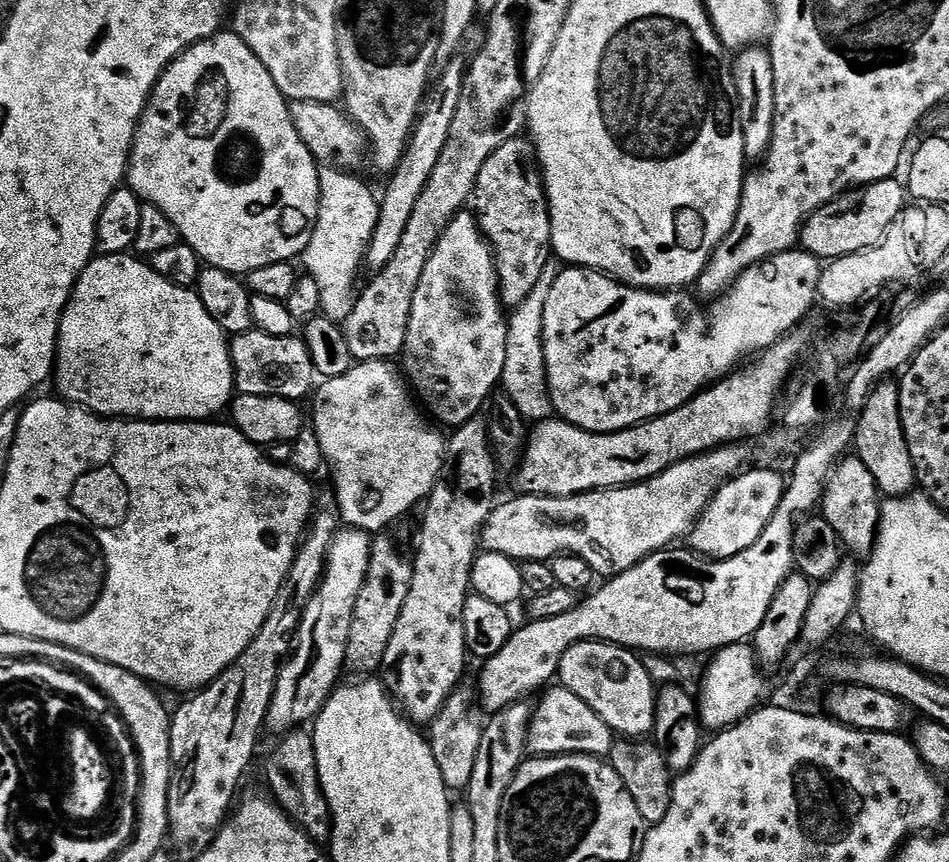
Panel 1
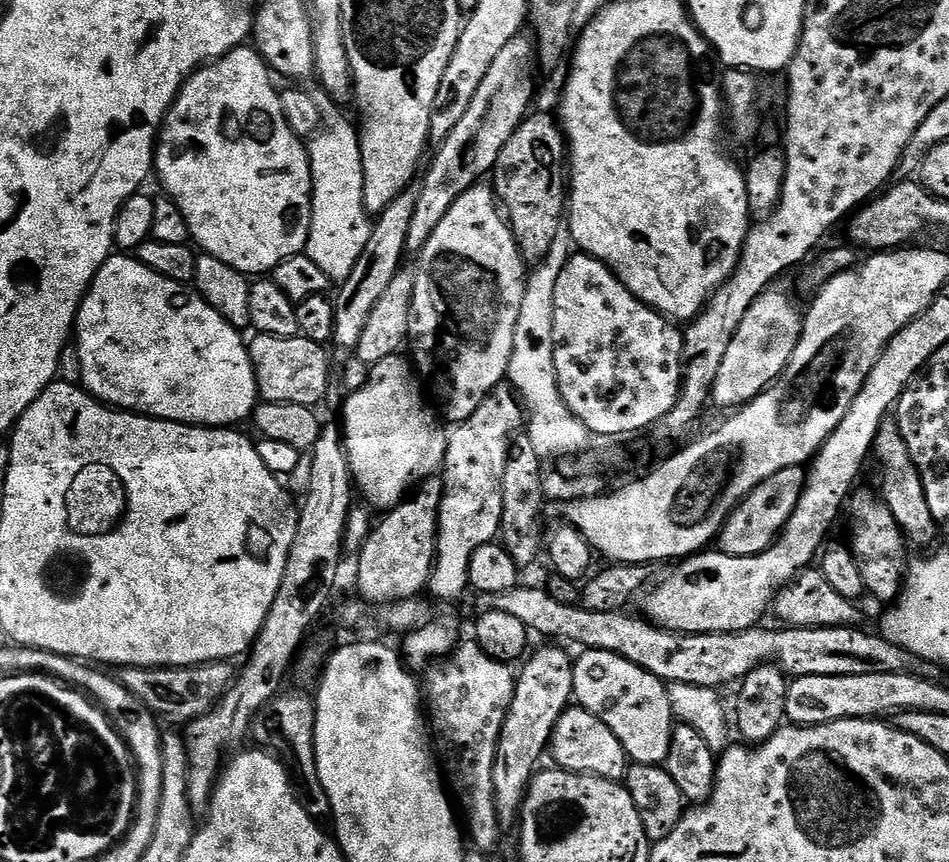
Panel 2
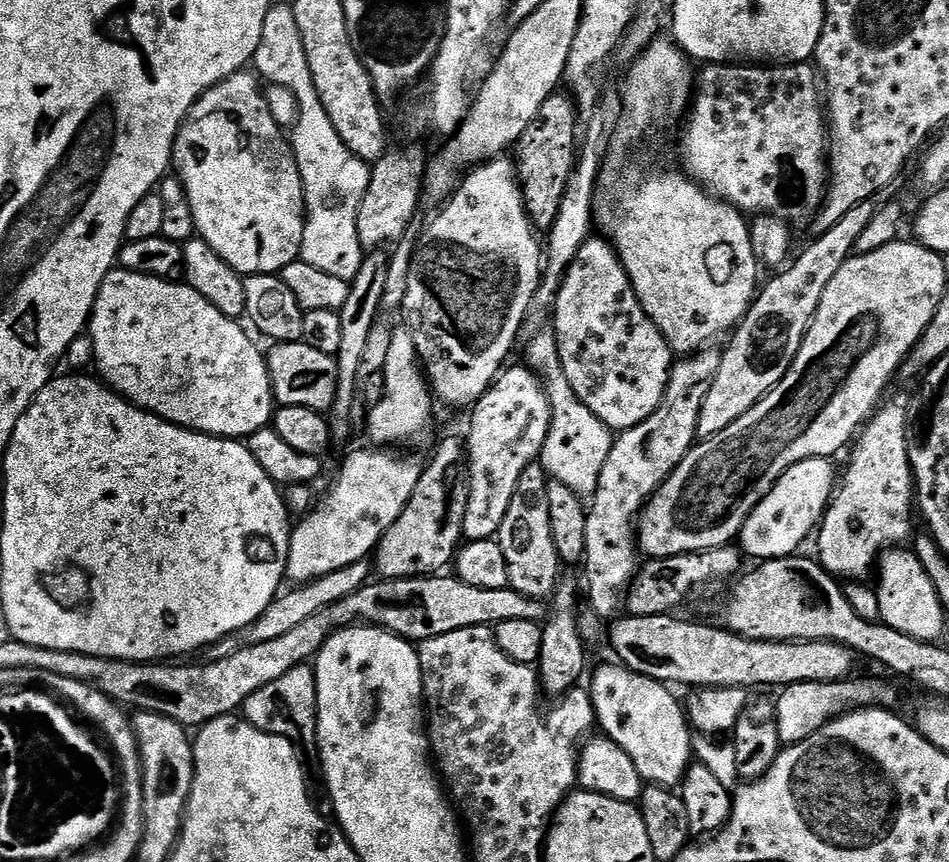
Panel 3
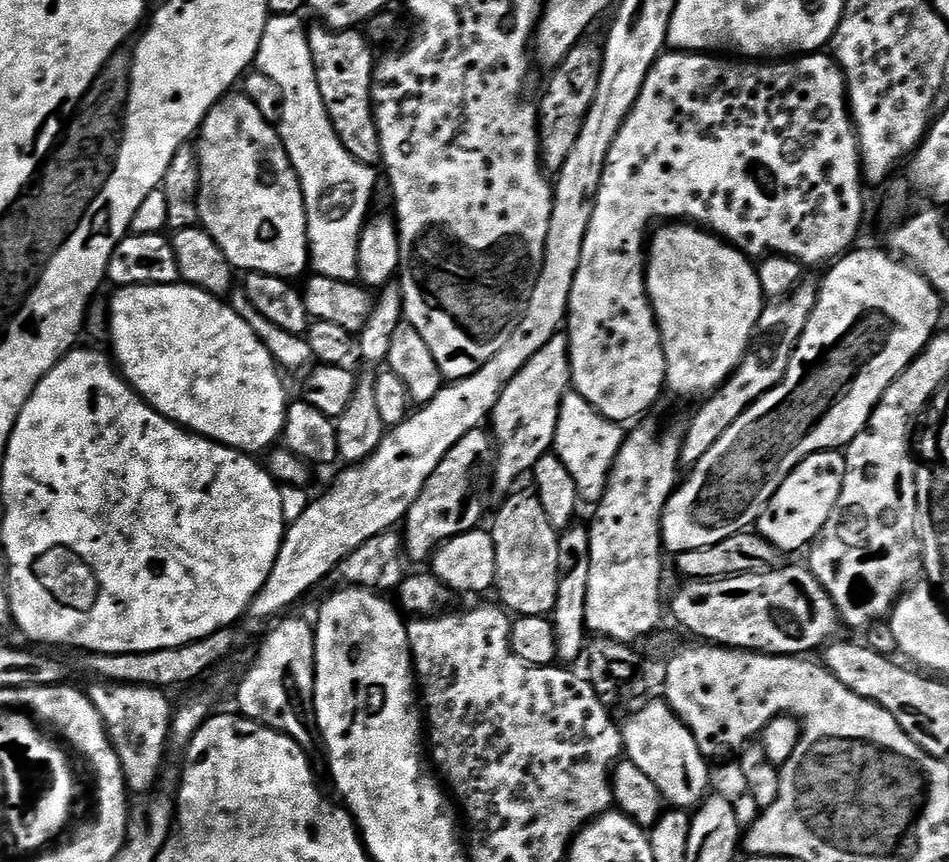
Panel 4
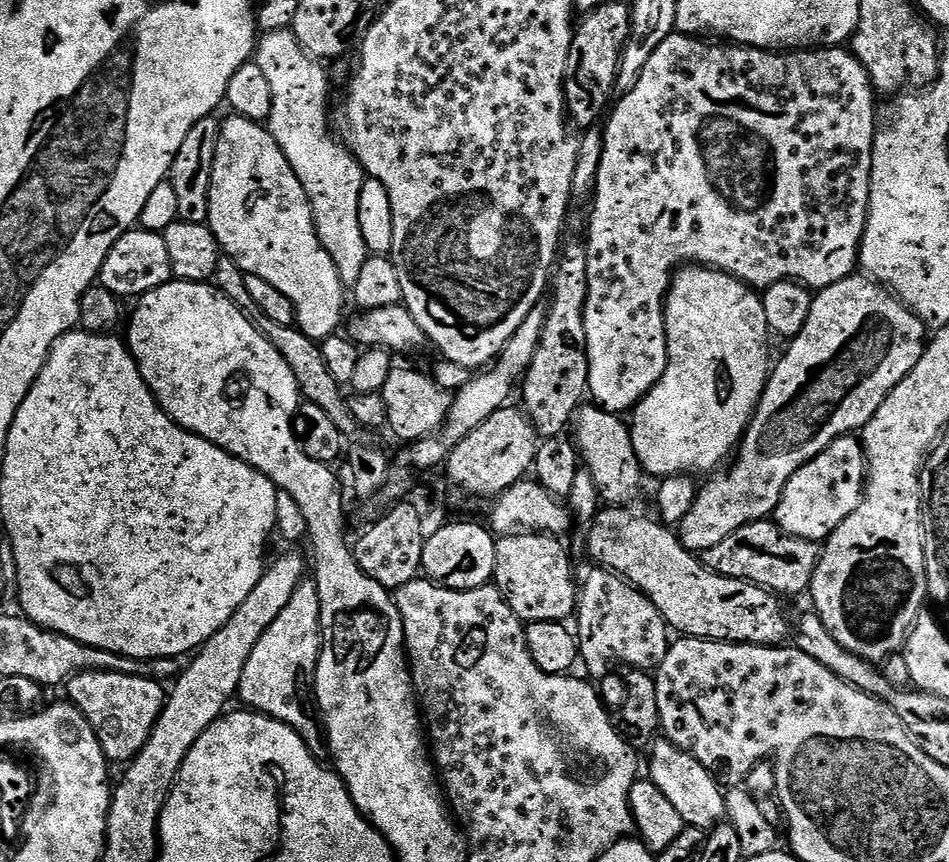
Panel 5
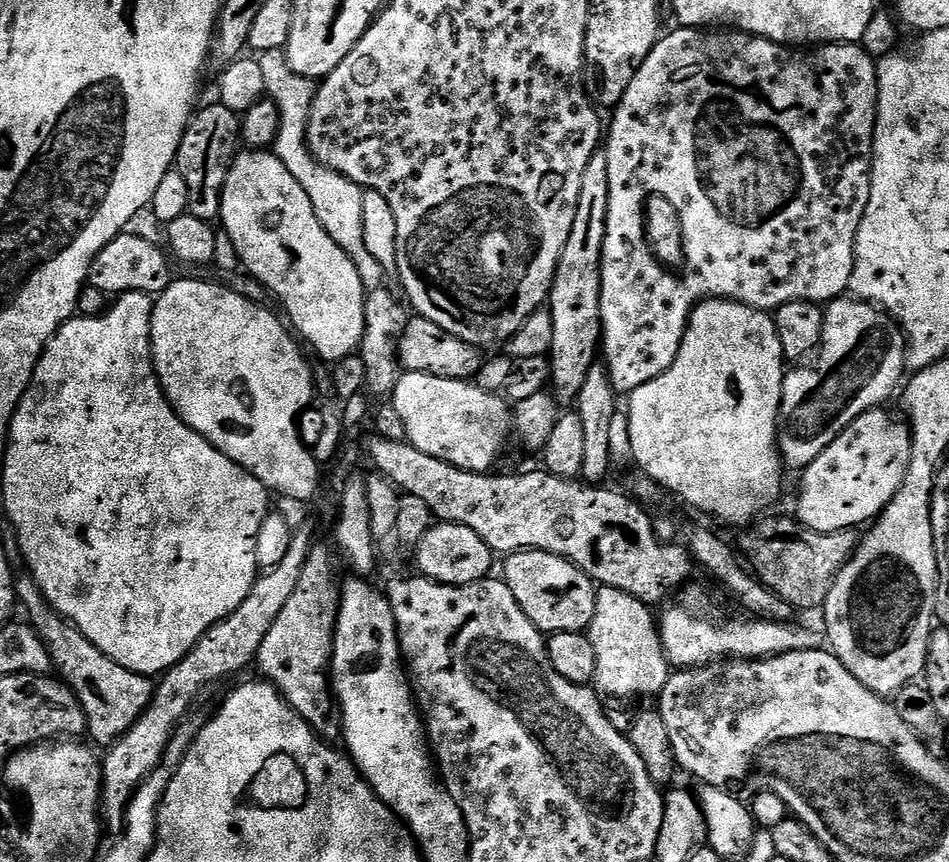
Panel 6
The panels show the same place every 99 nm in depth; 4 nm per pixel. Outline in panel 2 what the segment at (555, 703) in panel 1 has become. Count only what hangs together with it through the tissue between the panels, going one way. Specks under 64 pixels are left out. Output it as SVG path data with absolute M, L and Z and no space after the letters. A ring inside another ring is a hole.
M570 706L558 718L552 731L550 756L553 756L555 767L564 768L567 772L581 772L601 776L607 780L623 781L630 767L628 753L615 736L614 731L606 726L588 709L581 706Z

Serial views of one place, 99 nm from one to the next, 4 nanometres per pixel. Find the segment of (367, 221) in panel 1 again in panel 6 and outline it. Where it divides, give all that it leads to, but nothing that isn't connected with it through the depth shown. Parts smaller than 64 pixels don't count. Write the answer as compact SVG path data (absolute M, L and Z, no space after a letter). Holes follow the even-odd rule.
M283 51L263 53L259 57L260 69L267 95L276 104L280 111L280 129L276 135L274 154L290 170L306 192L318 222L326 230L330 238L344 252L351 253L352 248L363 249L363 202L365 193L357 184L350 182L342 174L322 166L308 152L308 146L304 142L304 130L308 124L308 110L312 105L312 99L316 96L317 85L306 79L305 76L294 74L286 62Z

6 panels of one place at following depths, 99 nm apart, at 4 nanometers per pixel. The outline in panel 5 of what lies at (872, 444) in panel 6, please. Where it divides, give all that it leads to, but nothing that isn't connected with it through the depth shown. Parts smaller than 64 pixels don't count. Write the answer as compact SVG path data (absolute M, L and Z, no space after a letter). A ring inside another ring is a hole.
M855 435L838 437L824 452L802 465L786 482L774 519L782 531L803 540L827 541L828 535L860 504L868 475L868 458Z

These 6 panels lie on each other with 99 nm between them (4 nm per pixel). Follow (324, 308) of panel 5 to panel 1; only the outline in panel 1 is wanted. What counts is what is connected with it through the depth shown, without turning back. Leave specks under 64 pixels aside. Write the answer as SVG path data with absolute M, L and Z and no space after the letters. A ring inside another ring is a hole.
M221 30L215 36L211 36L209 40L200 40L194 46L190 46L160 75L160 81L156 83L152 97L148 99L140 125L136 127L136 137L128 159L126 184L143 203L158 206L158 210L162 210L162 214L166 214L166 218L170 218L170 222L174 222L181 241L191 246L207 267L237 274L262 270L262 266L295 261L295 256L297 259L306 250L306 246L314 234L314 226L318 222L318 210L320 209L318 161L306 146L306 142L302 142L302 138L298 138L298 130L294 130L289 101L285 100L284 95L278 90L278 86L274 86L274 78L270 78L270 70L266 70L266 66L262 66L262 62L258 62L254 50L250 50L250 46L246 46L246 42L242 42L242 38L238 38L235 31L232 30Z

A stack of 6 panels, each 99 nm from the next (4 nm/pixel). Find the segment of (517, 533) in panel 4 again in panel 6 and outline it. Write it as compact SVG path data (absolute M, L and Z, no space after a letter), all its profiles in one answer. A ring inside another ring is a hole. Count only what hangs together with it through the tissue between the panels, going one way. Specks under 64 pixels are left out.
M529 548L505 555L503 560L504 583L510 586L510 594L514 594L526 618L534 622L541 634L583 633L587 629L594 616L598 588L584 571L561 556Z

